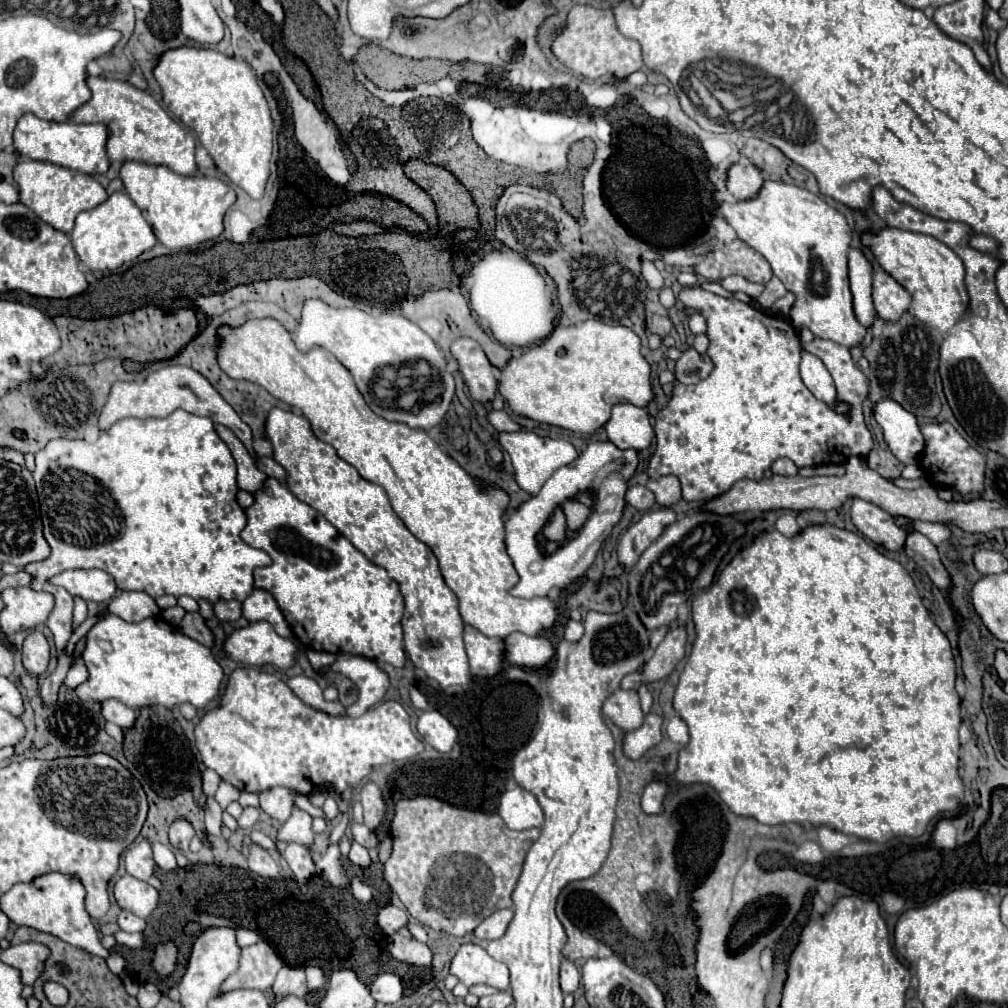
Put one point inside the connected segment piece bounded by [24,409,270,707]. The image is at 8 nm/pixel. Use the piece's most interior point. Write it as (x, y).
(152, 502)

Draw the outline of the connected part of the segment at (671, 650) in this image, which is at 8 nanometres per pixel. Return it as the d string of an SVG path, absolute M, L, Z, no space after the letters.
M680 627L668 631L664 641L656 647L654 655L646 661L646 665L636 673L626 675L620 687L638 689L640 685L648 685L652 681L660 681L668 677L674 671L676 663L684 657L684 649L686 649L686 631Z

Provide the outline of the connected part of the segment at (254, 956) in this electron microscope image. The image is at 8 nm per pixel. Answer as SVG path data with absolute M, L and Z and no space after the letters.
M258 941L242 949L238 971L232 973L222 983L220 991L232 991L232 989L268 991L274 985L276 973L282 969L282 965L284 963L278 957L278 953L266 941Z

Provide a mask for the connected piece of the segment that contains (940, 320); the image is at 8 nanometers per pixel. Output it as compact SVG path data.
M884 227L878 229L876 233L864 231L860 235L860 243L868 247L878 265L912 295L907 312L912 313L916 319L944 333L950 327L954 327L954 323L966 313L968 293L964 287L962 259L932 235L904 231L896 227Z

